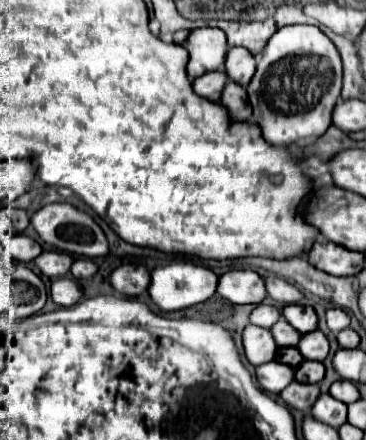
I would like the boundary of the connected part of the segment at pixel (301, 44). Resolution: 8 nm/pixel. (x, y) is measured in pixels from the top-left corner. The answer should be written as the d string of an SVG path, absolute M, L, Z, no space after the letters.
M290 25L278 29L248 83L252 121L274 147L290 147L300 139L320 137L330 127L330 113L342 89L342 63L334 43L314 25Z

